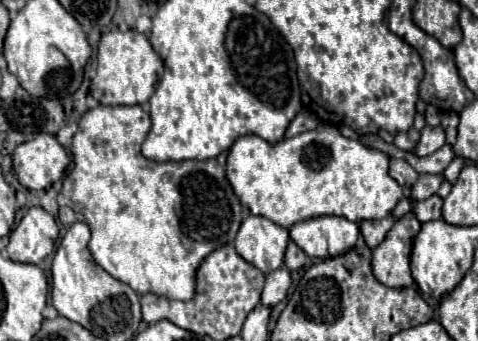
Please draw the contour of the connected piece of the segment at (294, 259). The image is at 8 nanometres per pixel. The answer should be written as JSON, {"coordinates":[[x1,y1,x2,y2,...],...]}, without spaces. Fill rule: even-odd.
{"coordinates":[[289,241,289,247,285,251,285,267,295,271,301,269,305,263,307,263,307,255,303,253,303,249,299,249,293,241]]}

